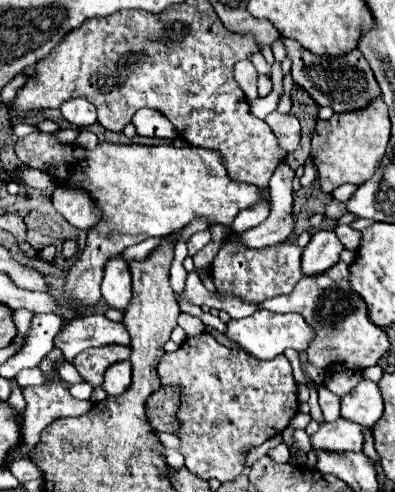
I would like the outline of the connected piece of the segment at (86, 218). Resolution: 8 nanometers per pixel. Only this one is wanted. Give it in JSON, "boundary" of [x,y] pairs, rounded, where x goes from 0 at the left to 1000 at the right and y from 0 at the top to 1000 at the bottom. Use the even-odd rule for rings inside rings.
{"boundary":[[[147,380],[132,392],[132,409],[142,429],[187,461],[223,470],[223,461],[238,461],[253,453],[253,421],[243,421],[238,404],[213,384],[187,380]]]}

